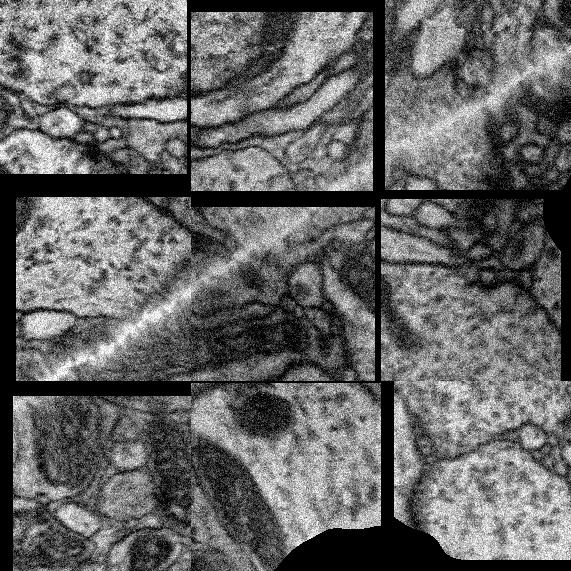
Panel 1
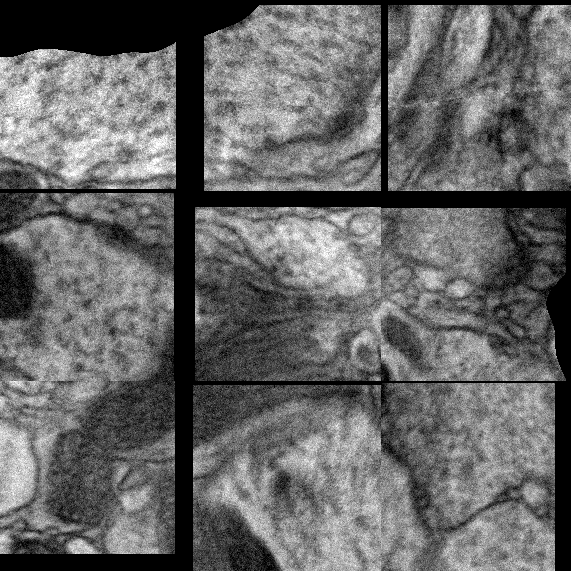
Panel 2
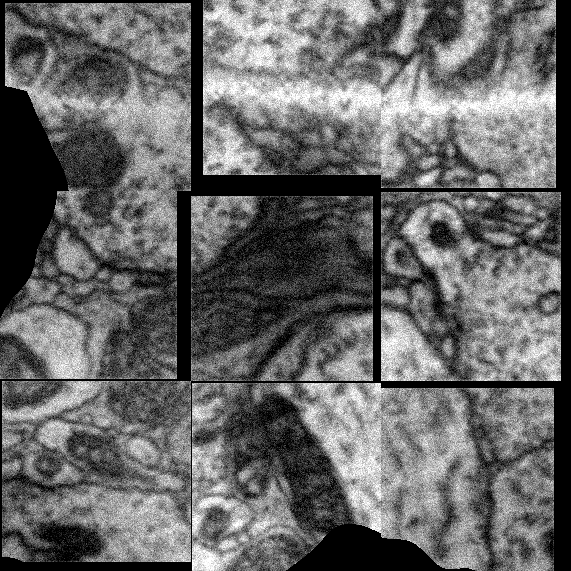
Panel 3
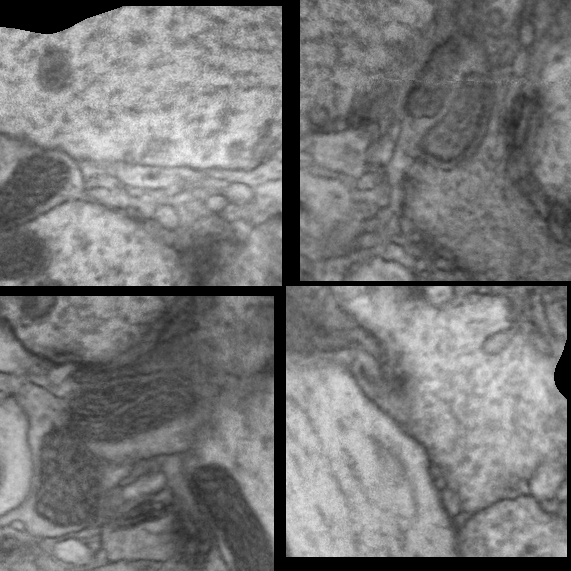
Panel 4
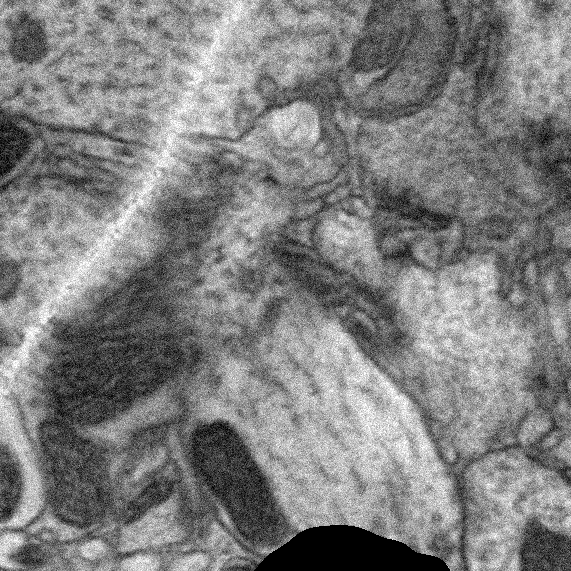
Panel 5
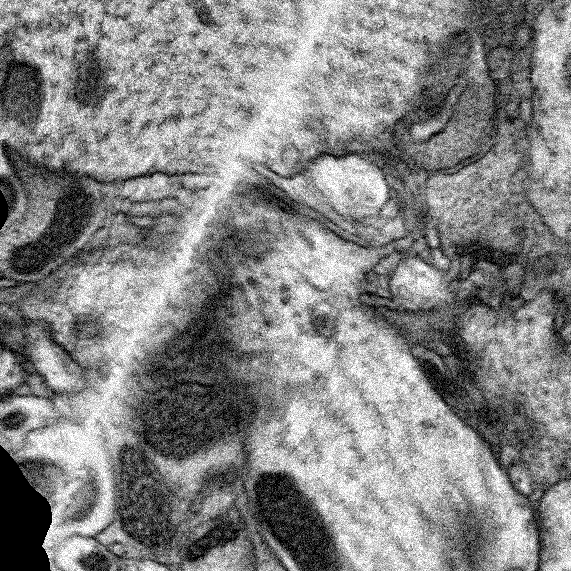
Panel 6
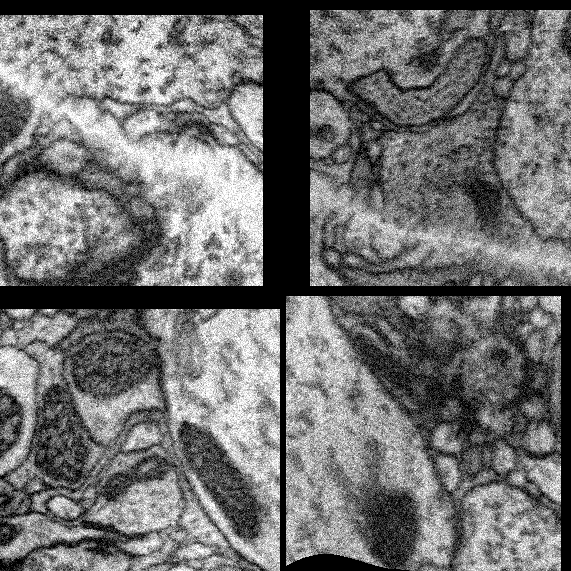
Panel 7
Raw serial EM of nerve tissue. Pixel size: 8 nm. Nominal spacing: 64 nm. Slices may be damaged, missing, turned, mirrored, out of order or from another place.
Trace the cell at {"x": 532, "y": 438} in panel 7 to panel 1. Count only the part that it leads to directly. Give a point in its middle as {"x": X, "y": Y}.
{"x": 531, "y": 439}

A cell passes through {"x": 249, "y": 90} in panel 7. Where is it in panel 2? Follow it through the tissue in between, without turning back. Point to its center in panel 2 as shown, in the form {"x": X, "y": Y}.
{"x": 355, "y": 170}

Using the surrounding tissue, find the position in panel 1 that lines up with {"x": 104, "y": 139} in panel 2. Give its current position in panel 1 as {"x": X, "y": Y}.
{"x": 68, "y": 57}

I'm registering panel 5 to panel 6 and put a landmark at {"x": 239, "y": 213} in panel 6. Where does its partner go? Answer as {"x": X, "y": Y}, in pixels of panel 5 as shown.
{"x": 194, "y": 188}

